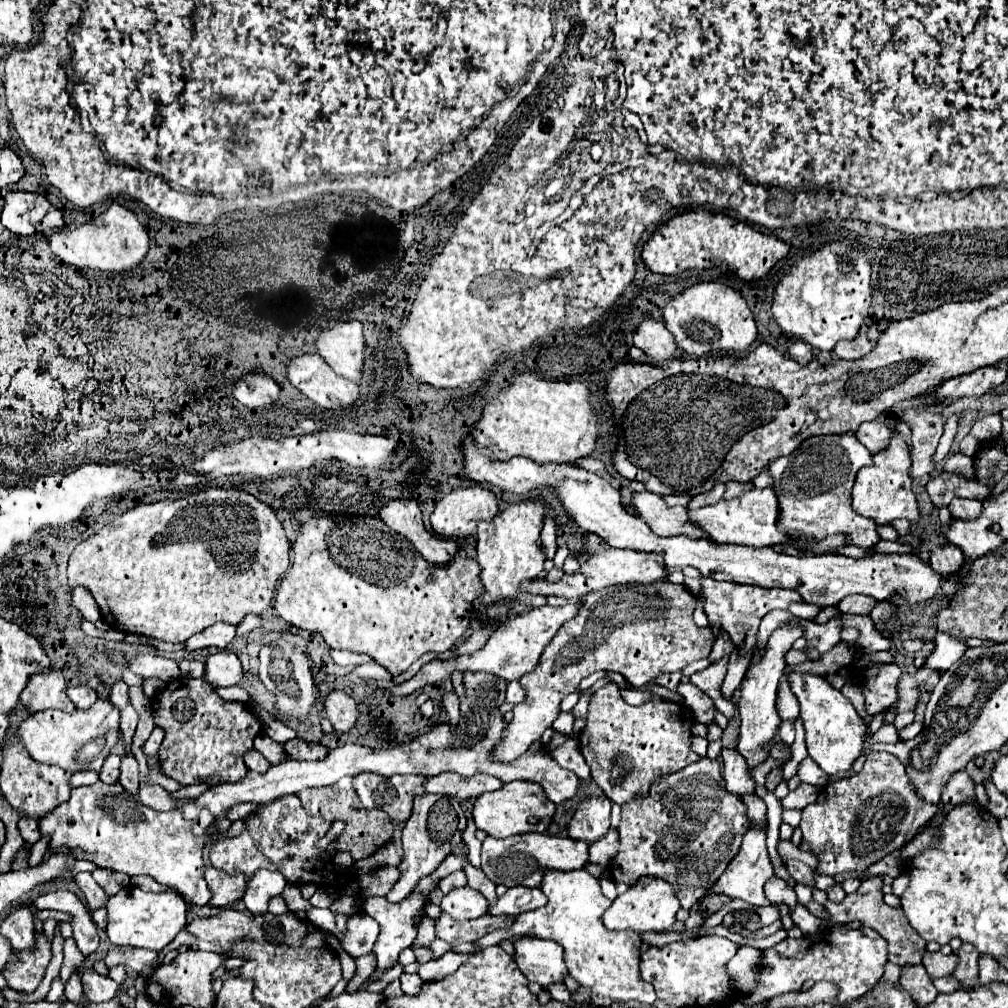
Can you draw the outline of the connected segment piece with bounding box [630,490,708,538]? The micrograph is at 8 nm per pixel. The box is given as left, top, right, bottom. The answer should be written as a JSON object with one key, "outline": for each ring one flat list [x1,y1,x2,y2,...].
{"outline":[[636,492,630,498,630,506,636,510,636,514,656,532,658,536,696,536,696,538,708,538,704,532,696,528,696,524,688,524,688,510,682,506,666,506,664,498,652,492]]}

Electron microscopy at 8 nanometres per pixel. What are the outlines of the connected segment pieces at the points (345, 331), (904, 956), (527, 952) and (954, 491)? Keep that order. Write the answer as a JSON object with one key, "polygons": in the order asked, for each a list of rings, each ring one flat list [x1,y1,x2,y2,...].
{"polygons":[[[356,320,326,328,316,338,316,354,338,374,360,382,364,366,362,324]],[[874,876,874,878,866,878,860,884,858,892,848,894,842,902,834,904,834,902,828,900,824,904,824,908,828,912,828,920,832,924,850,924,854,920,860,920,864,926,876,928,880,932,880,936,888,942,888,948,890,948,888,960,890,962,894,962,898,966,902,966,902,964,920,964,922,954,926,952,926,942,916,934,916,930,910,926,908,918,904,916,904,912,900,908,890,908,888,904,884,904,880,888,882,888,882,880,878,876]],[[516,940,514,942,514,962,522,974,540,986,562,982,564,974,564,950,560,944,550,940]],[[938,472,928,484,926,492,930,494,930,500,936,508,948,506,954,498,976,498,984,500,990,496,992,486,986,482,980,482,976,476,964,478,962,474,948,474]]]}

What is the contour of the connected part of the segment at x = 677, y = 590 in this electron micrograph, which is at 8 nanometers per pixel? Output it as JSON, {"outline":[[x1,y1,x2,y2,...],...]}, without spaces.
{"outline":[[666,578,654,584,608,586,586,594,580,612,562,624,542,652,538,668,520,678,528,694,526,700,514,708,514,720,506,726,506,738,498,744,494,758,510,762,524,754,558,718,560,700,568,692,576,692,580,680,594,672,618,672,634,688,642,688,662,672,676,672,694,660,706,658,716,636,712,628,698,628,694,624,694,608,696,598,682,584,674,584]]}

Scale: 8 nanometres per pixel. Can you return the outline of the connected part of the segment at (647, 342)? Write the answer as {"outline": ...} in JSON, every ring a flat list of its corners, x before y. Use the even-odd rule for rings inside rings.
{"outline":[[658,320,640,322,640,326,634,330,632,342,654,362,664,362,664,360,676,358,678,348,676,348,674,336,666,330,664,322,658,322]]}

